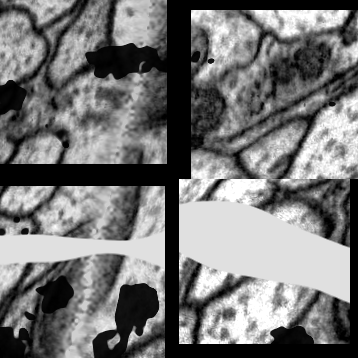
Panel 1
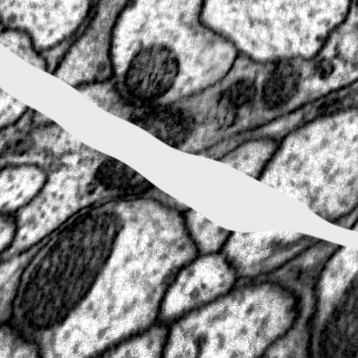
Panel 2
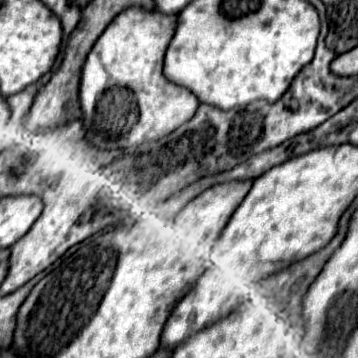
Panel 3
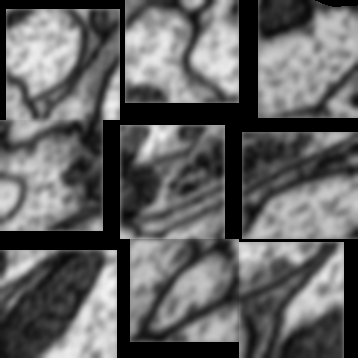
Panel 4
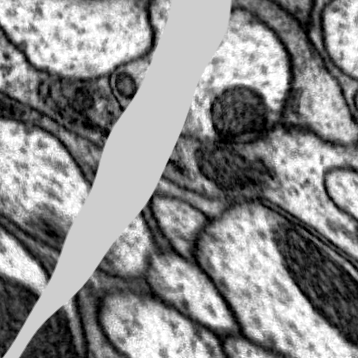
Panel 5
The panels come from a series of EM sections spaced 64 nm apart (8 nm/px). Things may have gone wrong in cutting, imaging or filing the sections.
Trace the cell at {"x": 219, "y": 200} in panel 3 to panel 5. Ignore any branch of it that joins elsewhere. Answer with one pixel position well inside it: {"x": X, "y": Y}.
{"x": 180, "y": 223}

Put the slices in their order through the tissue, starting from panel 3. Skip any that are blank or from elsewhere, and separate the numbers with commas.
3, 2, 1, 4, 5

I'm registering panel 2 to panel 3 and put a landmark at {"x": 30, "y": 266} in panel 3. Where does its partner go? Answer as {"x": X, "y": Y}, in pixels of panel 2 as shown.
{"x": 39, "y": 226}

